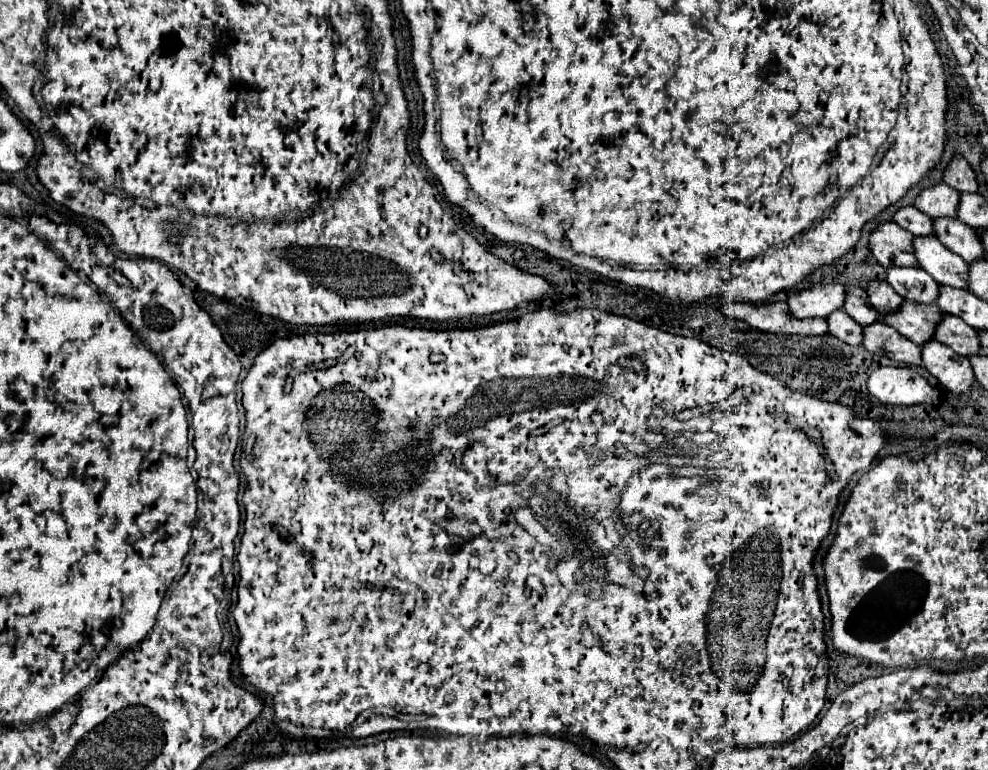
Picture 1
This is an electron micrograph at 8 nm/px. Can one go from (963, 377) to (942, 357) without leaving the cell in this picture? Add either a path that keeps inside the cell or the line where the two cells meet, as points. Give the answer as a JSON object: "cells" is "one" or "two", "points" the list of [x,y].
{"cells":"one","points":[[947,364]]}

